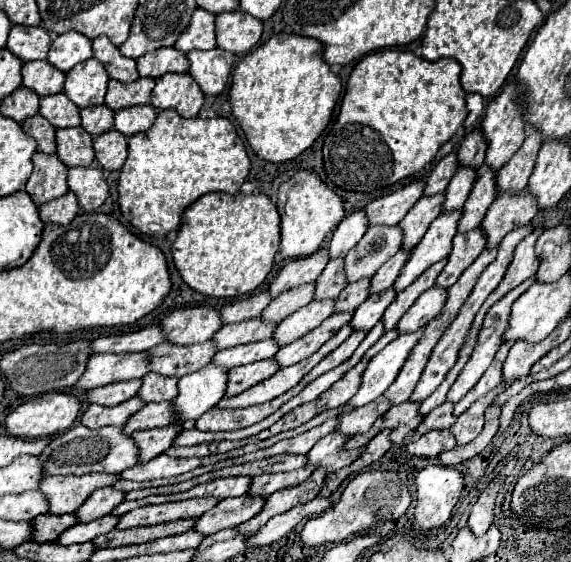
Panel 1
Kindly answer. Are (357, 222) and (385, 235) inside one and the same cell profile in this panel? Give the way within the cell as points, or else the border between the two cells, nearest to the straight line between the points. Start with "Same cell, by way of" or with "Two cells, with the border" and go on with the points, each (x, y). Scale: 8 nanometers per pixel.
Two cells, with the border (344, 257), (351, 248), (354, 248), (359, 243), (359, 240), (367, 233), (370, 226)

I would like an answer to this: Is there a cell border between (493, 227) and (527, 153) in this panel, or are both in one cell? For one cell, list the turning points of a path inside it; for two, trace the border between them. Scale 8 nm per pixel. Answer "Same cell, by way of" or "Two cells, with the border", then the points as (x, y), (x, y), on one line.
Two cells, with the border (499, 194), (506, 192), (522, 193), (522, 191), (526, 187), (528, 187)

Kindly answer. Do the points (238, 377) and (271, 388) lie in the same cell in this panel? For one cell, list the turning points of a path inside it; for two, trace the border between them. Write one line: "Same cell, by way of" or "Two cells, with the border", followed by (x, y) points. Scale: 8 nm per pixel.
Two cells, with the border (225, 397), (238, 396), (245, 392), (245, 390), (249, 390), (249, 388), (264, 382), (267, 378), (271, 378), (273, 374), (280, 370)

